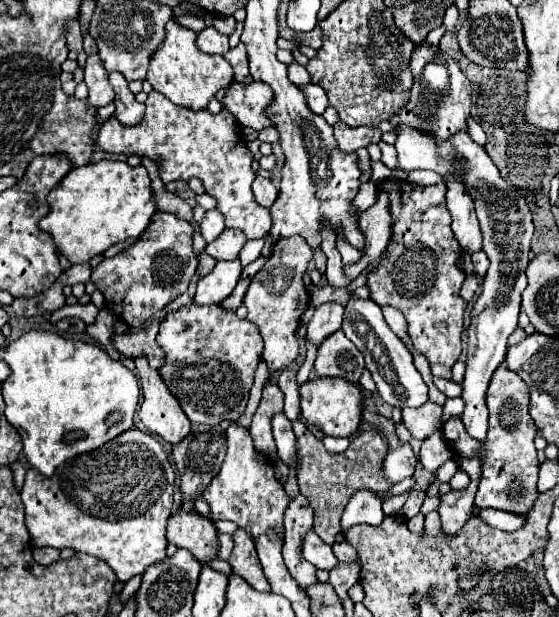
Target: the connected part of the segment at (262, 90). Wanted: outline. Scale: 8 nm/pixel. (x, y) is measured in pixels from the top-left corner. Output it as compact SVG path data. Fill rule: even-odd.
M231 83L225 97L223 107L233 113L233 117L243 127L251 127L255 131L263 131L265 127L273 127L273 121L267 117L267 107L273 103L273 89L265 83Z

